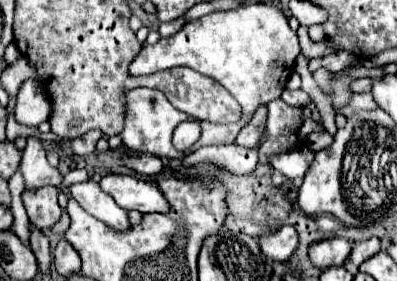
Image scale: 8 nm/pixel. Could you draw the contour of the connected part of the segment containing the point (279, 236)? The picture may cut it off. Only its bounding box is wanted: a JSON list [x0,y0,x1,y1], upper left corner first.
[259,226,299,262]

